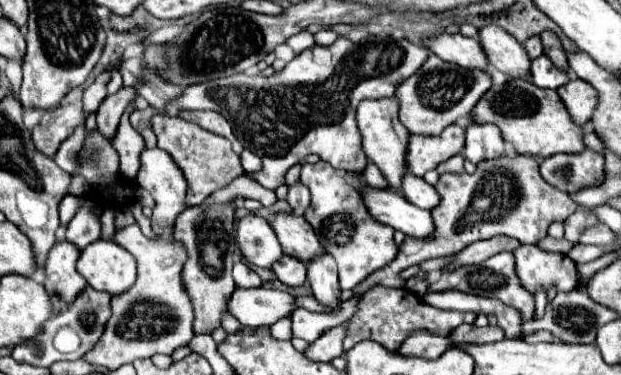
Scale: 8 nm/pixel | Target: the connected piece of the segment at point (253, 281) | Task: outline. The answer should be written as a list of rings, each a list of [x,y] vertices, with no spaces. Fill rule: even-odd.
[[[236,262],[234,264],[234,282],[240,288],[258,288],[260,286],[260,276],[250,270],[244,262]]]

